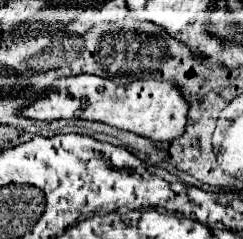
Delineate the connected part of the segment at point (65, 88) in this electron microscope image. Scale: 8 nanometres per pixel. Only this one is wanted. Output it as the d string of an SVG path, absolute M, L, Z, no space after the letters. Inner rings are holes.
M81 74L53 82L51 88L47 88L43 94L45 96L39 96L33 104L29 104L21 112L23 118L31 120L81 118L109 124L155 142L175 140L177 136L181 136L181 130L185 130L185 100L181 100L181 92L177 92L177 88L169 82L133 80L127 84L119 80Z

